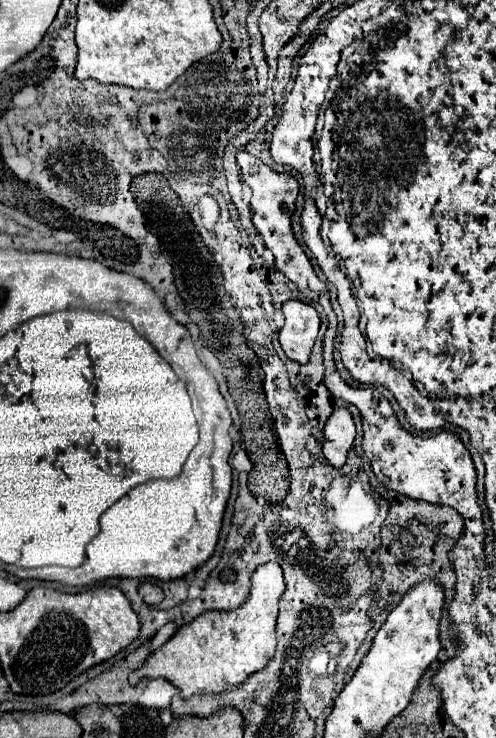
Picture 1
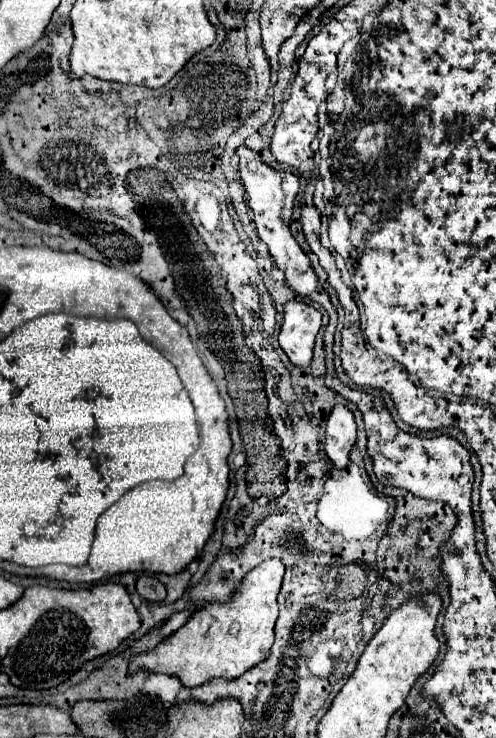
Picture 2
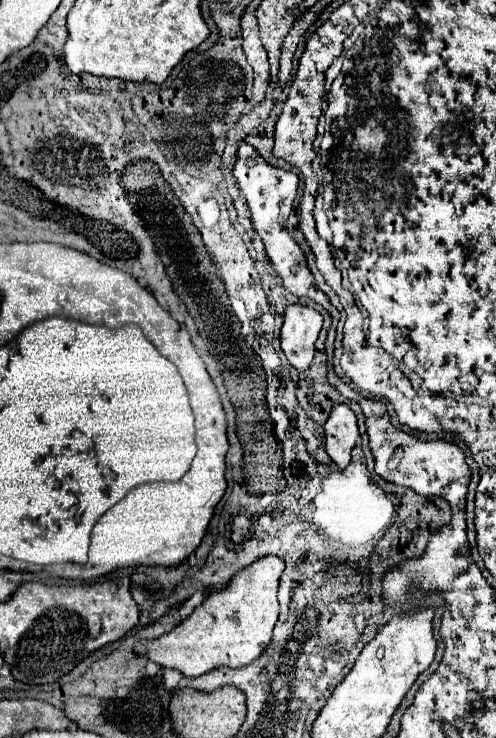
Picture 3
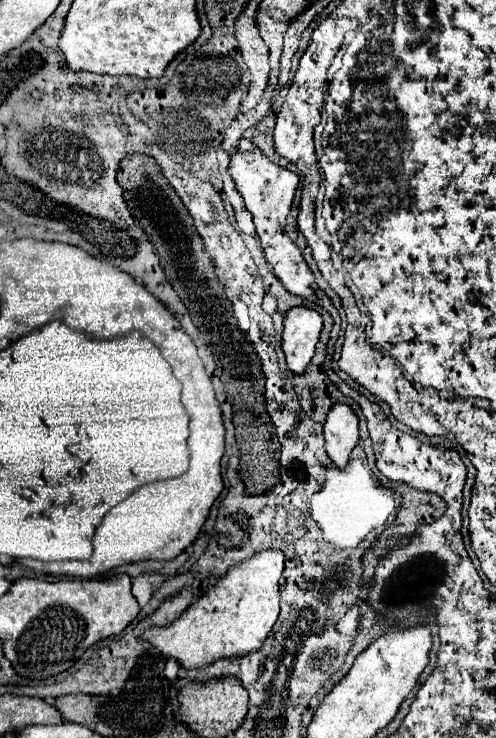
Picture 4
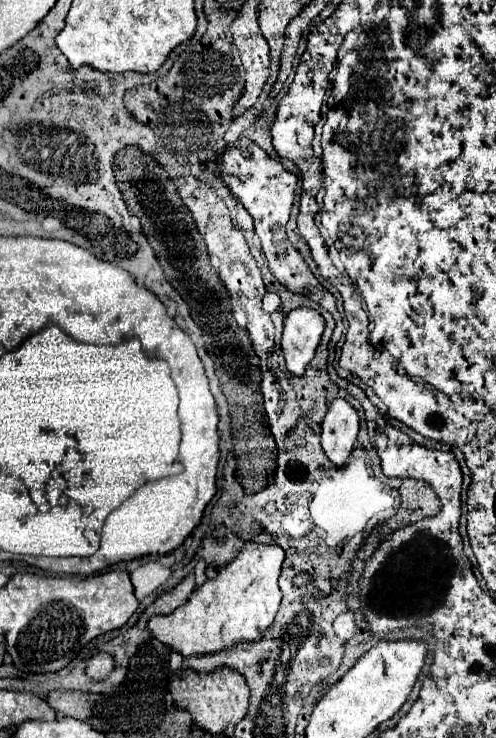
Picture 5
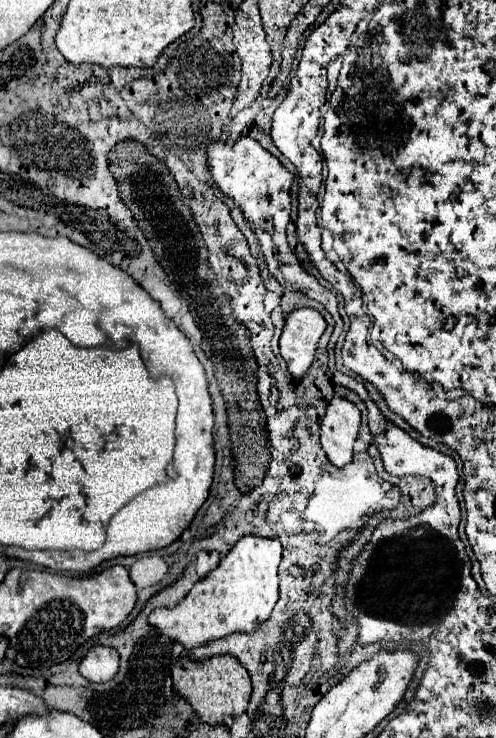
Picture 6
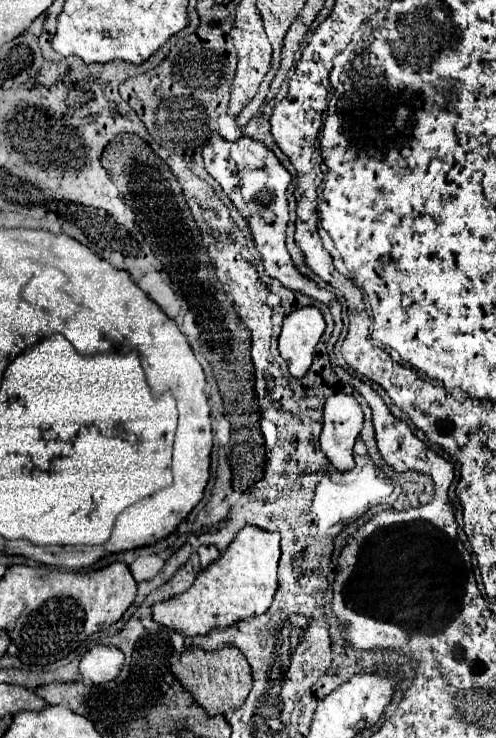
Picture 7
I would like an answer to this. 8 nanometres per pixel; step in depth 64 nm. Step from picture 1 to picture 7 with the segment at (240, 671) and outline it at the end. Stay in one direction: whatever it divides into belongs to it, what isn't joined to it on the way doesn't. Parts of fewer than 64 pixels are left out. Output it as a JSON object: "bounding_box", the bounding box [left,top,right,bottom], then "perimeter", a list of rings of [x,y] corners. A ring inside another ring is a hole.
{"bounding_box":[152,526,280,636],"perimeter":[[[244,526],[230,546],[214,560],[210,566],[200,570],[194,584],[174,596],[172,600],[164,600],[152,606],[152,618],[168,626],[170,630],[178,630],[184,636],[208,634],[214,626],[224,628],[242,618],[262,614],[270,608],[272,596],[278,588],[276,568],[280,560],[280,534],[264,532],[262,528]]]}

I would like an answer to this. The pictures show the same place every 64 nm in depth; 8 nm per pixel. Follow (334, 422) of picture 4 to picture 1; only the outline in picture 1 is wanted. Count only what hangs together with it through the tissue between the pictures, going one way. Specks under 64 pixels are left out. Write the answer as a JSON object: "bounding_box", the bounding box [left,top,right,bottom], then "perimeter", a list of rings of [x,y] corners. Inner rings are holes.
{"bounding_box":[324,408,356,468],"perimeter":[[[336,408],[332,412],[324,428],[324,438],[324,456],[334,468],[342,468],[356,438],[356,426],[348,408]]]}

